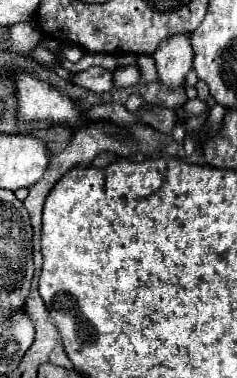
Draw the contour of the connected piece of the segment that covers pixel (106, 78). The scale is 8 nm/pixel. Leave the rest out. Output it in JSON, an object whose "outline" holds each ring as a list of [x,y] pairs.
{"outline":[[[88,68],[84,72],[76,72],[70,78],[76,86],[82,86],[92,92],[108,92],[112,88],[112,72],[104,68]]]}

